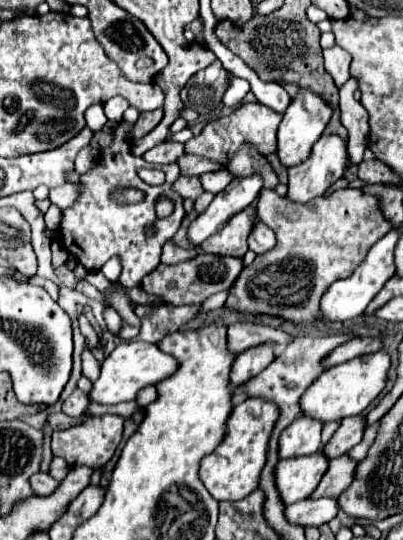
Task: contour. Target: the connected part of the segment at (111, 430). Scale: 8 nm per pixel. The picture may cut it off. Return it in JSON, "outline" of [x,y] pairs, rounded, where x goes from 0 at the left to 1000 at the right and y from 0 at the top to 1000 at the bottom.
{"outline":[[[270,767],[266,770],[221,770],[196,789],[181,789],[171,796],[136,796],[132,815],[127,815],[132,844],[161,848],[176,867],[186,867],[186,863],[251,867],[256,859],[266,859],[280,848],[280,841],[300,819],[305,781],[310,778],[300,770],[270,770]]]}

